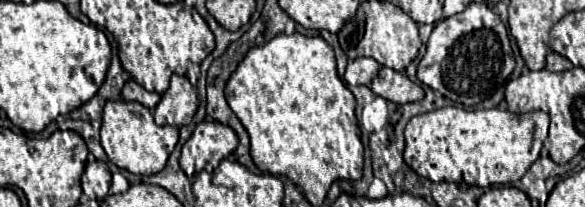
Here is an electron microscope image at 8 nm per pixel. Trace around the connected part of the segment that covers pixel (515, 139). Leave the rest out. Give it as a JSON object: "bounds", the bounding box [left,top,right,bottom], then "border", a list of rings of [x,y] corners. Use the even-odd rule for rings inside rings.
{"bounds":[405,107,549,187],"border":[[[441,107],[415,115],[405,127],[405,163],[421,177],[439,183],[467,183],[491,187],[519,181],[539,157],[547,138],[549,115],[529,111],[515,115],[507,109]]]}

